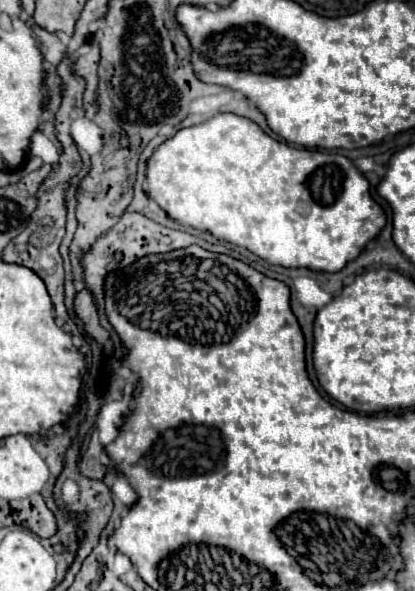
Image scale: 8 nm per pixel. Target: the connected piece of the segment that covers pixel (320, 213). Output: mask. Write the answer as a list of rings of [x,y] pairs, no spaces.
[[[216,114],[210,120],[182,128],[164,140],[146,166],[146,188],[170,218],[210,232],[218,240],[248,248],[270,264],[338,272],[384,228],[384,210],[372,200],[368,180],[340,154],[294,148],[264,134],[260,126],[236,114]]]

